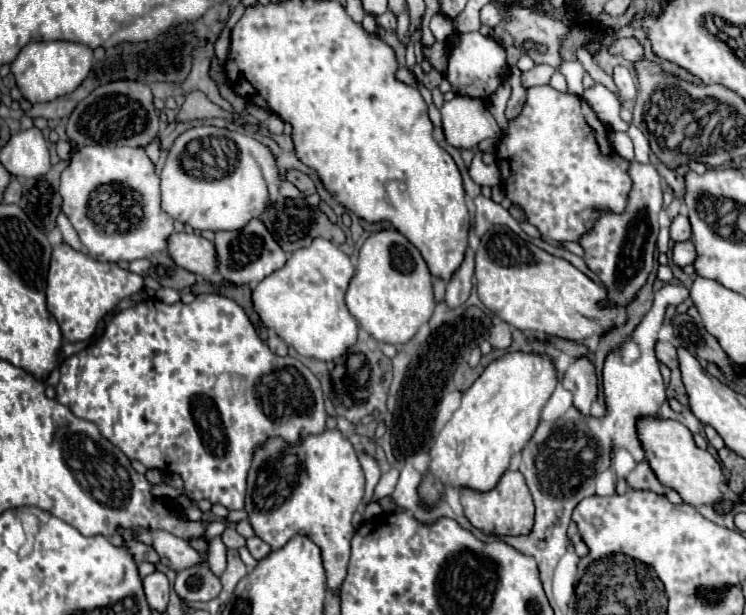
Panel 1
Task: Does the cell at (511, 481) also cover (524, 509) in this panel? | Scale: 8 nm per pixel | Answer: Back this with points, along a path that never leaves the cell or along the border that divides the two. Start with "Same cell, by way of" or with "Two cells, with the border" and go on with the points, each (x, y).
Same cell, by way of (519, 495)

